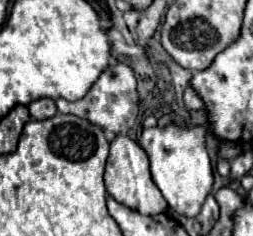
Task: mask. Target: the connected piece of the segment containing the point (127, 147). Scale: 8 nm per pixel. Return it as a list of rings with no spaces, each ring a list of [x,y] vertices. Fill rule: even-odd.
[[[117,135],[111,141],[107,167],[105,167],[105,189],[109,191],[109,195],[113,199],[117,199],[119,203],[123,203],[131,209],[141,211],[143,215],[155,215],[155,213],[163,213],[169,209],[165,197],[161,195],[161,191],[157,189],[157,185],[151,179],[147,153],[137,145],[137,141],[133,141],[127,135]]]

